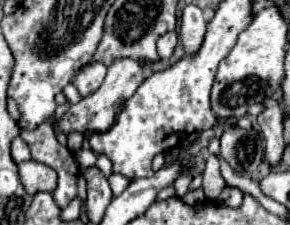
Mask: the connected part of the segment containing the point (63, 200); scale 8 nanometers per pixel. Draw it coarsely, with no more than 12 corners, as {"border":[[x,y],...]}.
{"border":[[48,120],[20,132],[32,160],[56,170],[52,196],[60,208],[76,198],[75,155],[58,142]]}

